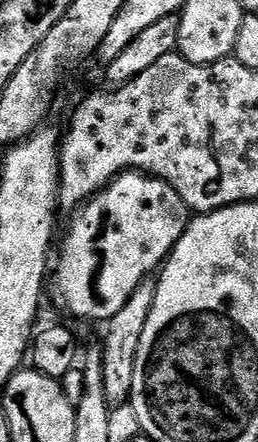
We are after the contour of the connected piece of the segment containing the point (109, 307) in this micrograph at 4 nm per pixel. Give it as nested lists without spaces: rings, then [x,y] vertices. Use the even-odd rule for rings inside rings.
[[[124,172],[114,177],[97,196],[86,201],[77,213],[74,225],[62,244],[62,257],[58,260],[58,273],[53,273],[52,284],[62,299],[62,304],[74,316],[82,320],[102,320],[109,322],[112,317],[132,298],[132,294],[147,279],[150,271],[161,269],[164,261],[180,242],[188,223],[188,209],[162,180],[148,176],[145,172]],[[94,220],[106,220],[102,224],[102,233],[94,244]]]

